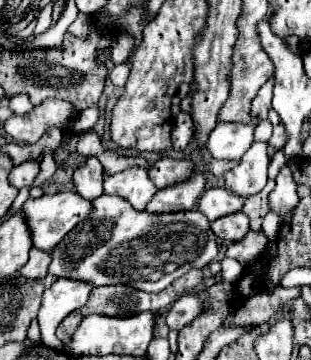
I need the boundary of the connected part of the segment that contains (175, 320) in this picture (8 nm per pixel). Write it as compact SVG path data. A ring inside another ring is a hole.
M184 294L182 298L178 298L166 312L166 322L170 328L184 328L186 324L190 324L198 314L202 312L202 304L196 296L192 294Z

